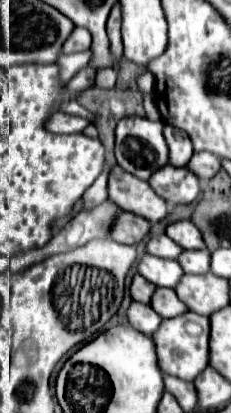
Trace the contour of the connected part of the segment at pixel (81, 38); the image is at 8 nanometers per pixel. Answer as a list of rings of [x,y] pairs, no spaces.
[[[76,27],[76,29],[72,31],[72,35],[68,37],[68,41],[64,43],[62,53],[78,53],[78,51],[86,51],[86,49],[90,49],[90,41],[92,41],[90,33],[88,33],[84,27]]]

